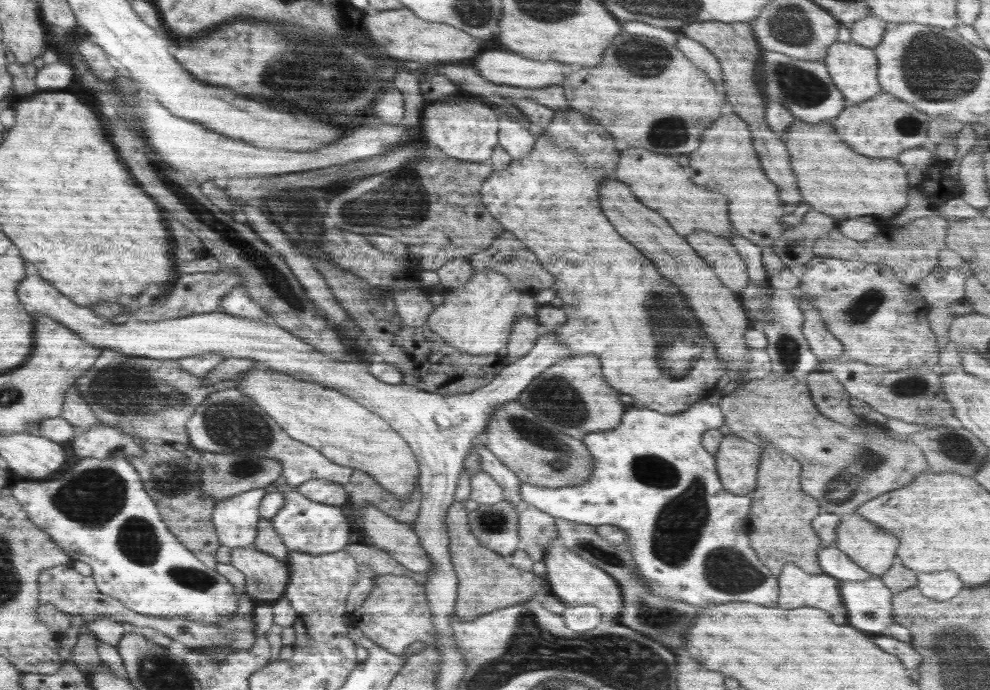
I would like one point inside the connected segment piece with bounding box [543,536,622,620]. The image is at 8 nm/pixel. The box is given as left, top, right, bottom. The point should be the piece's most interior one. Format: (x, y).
(575, 581)

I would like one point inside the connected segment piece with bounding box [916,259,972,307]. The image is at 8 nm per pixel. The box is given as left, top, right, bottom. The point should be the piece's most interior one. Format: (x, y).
(941, 287)

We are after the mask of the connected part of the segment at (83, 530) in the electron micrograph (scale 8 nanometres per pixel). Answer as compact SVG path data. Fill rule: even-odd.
M119 456L110 458L83 458L63 474L52 480L32 480L14 484L14 497L27 511L28 518L47 531L71 557L92 568L91 577L100 592L119 600L134 612L153 617L182 617L204 625L227 621L237 613L236 588L215 569L195 557L162 522L155 501L143 486L143 479L132 463Z

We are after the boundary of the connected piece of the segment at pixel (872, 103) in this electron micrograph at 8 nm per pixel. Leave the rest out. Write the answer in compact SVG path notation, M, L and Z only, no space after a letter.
M880 93L869 101L858 104L848 104L840 116L832 119L832 126L840 134L840 138L856 150L858 154L870 158L894 158L905 150L929 144L928 122L933 118L920 112L914 105L910 105L890 93Z

